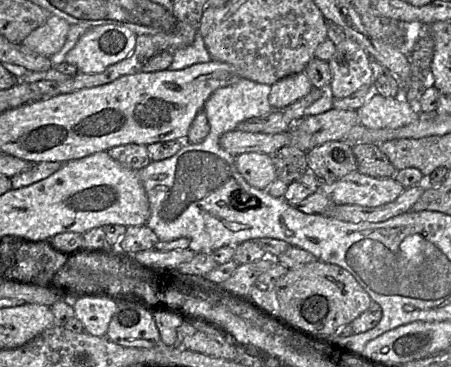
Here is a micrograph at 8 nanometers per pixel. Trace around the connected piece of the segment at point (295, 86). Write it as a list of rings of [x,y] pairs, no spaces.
[[[303,72],[286,76],[271,85],[268,101],[273,110],[282,110],[287,105],[305,96],[313,85]]]

